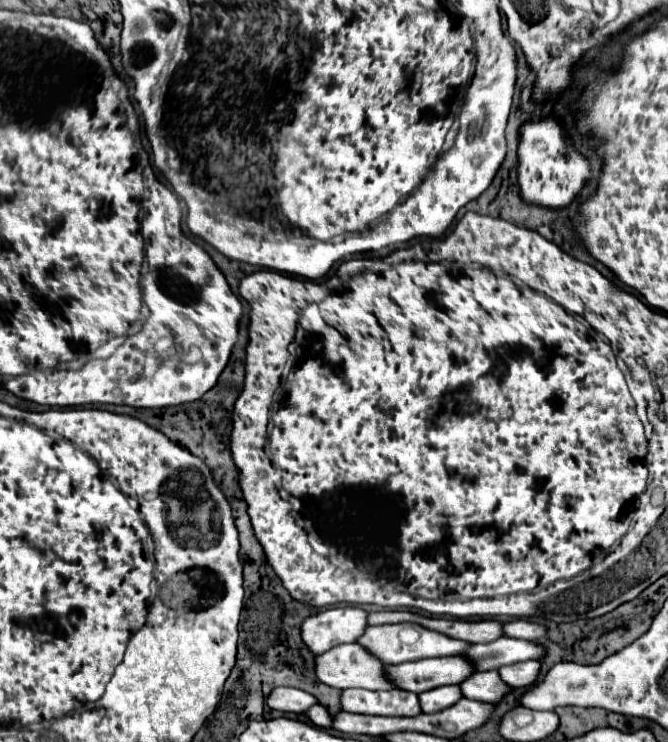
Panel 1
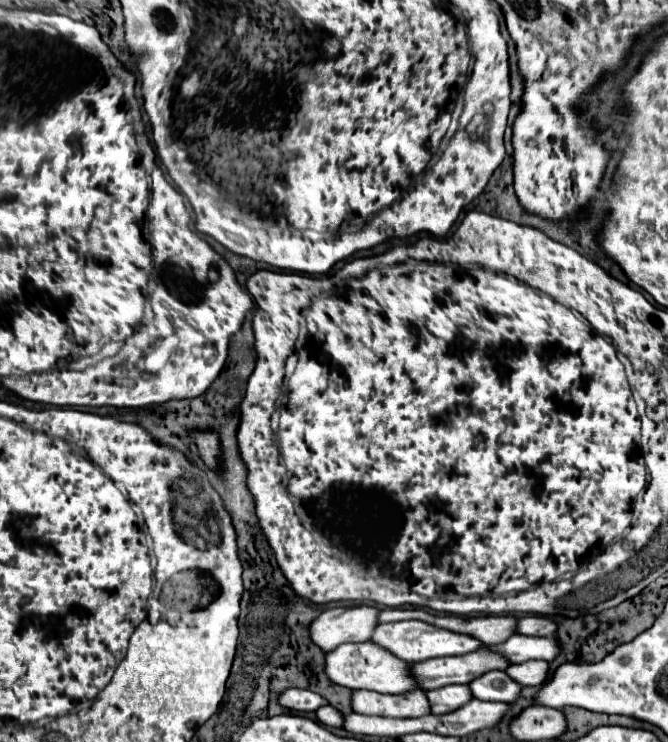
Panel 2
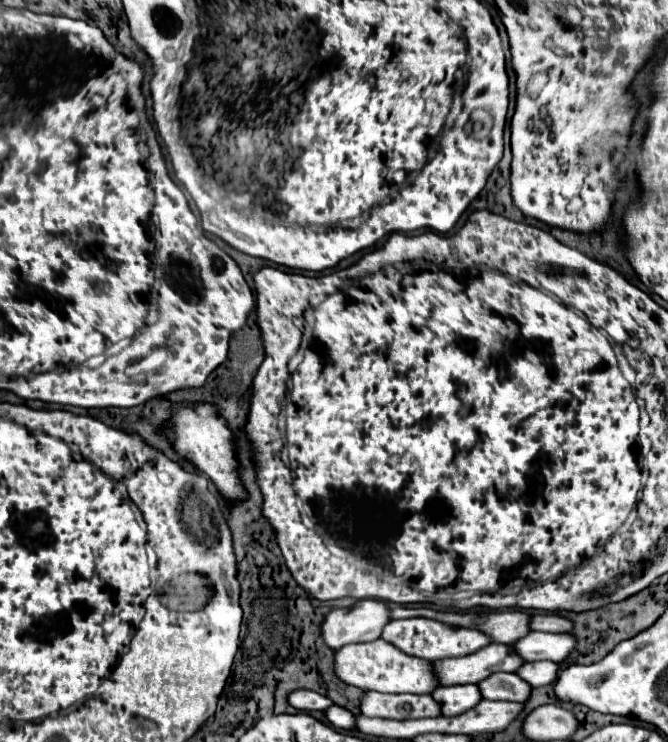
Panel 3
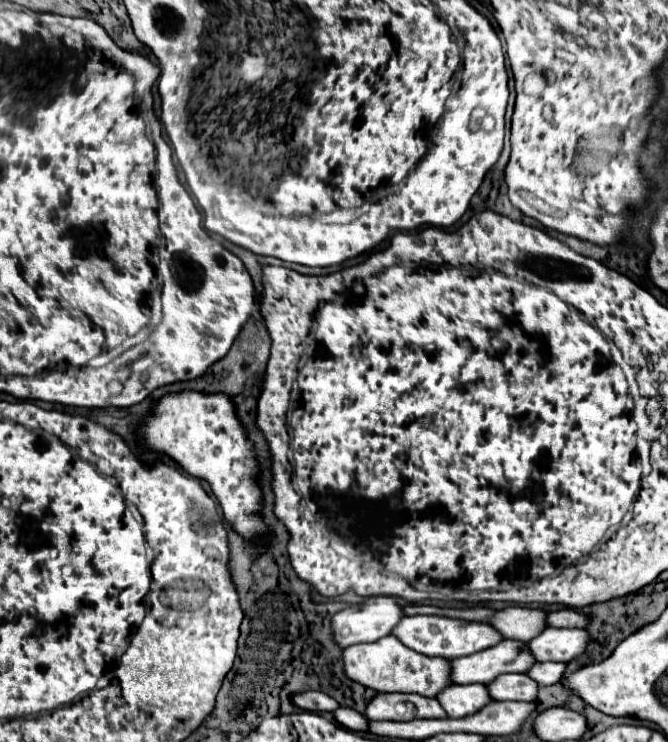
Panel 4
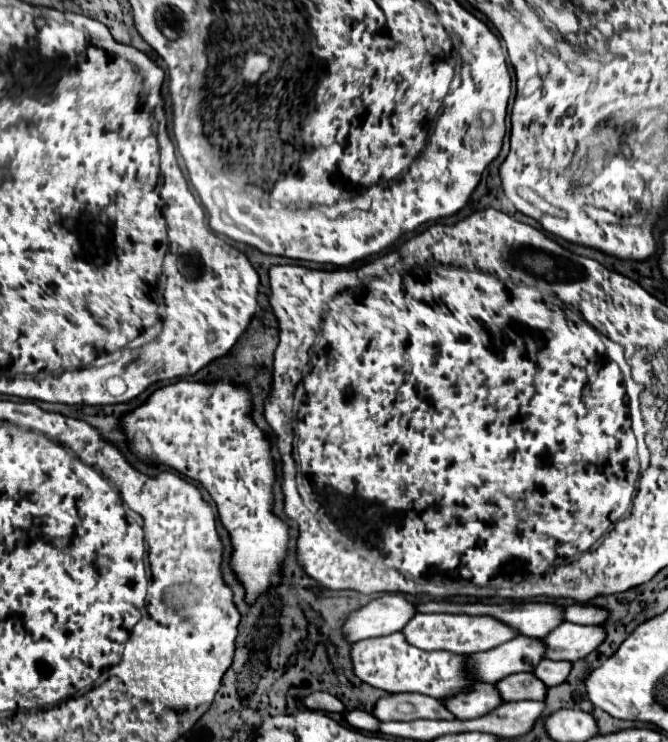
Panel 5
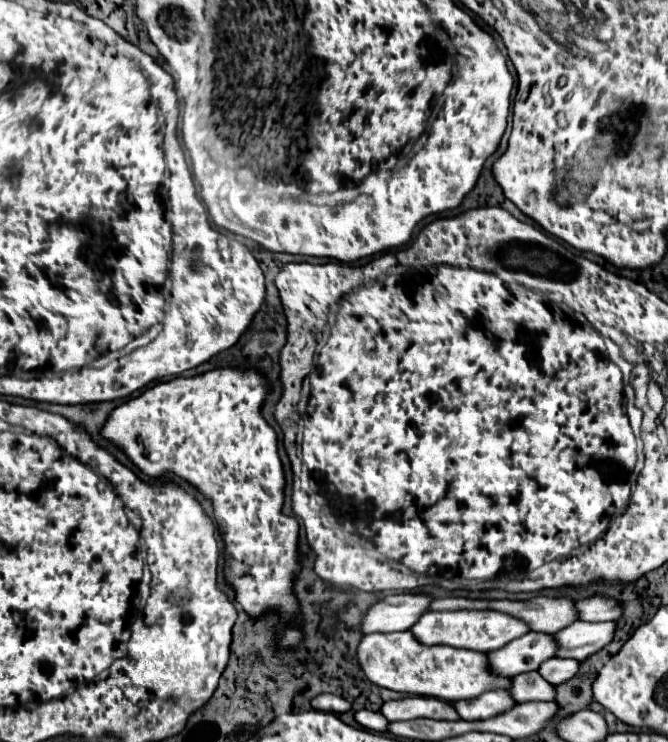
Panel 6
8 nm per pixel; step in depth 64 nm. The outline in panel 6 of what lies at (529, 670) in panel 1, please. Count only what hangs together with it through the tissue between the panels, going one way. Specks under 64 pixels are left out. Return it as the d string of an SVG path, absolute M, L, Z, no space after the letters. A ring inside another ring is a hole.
M558 656L556 658L550 658L546 660L542 666L540 666L540 674L542 678L546 678L550 684L558 686L562 682L568 682L570 678L574 678L580 670L580 662L578 660L560 660Z

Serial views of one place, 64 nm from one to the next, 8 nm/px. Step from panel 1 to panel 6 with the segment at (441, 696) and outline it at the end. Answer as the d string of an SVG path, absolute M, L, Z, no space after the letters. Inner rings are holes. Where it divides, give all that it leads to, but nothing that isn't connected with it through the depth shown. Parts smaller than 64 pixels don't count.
M488 690L478 698L472 700L460 700L454 704L454 708L460 712L462 720L484 720L498 716L500 712L512 708L516 704L508 690Z

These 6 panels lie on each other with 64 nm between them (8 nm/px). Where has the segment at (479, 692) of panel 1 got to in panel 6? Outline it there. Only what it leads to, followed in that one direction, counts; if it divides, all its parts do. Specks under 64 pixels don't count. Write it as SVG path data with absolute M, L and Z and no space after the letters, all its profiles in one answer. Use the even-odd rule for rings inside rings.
M526 672L512 678L510 694L520 700L556 700L556 686L548 684L538 672Z

